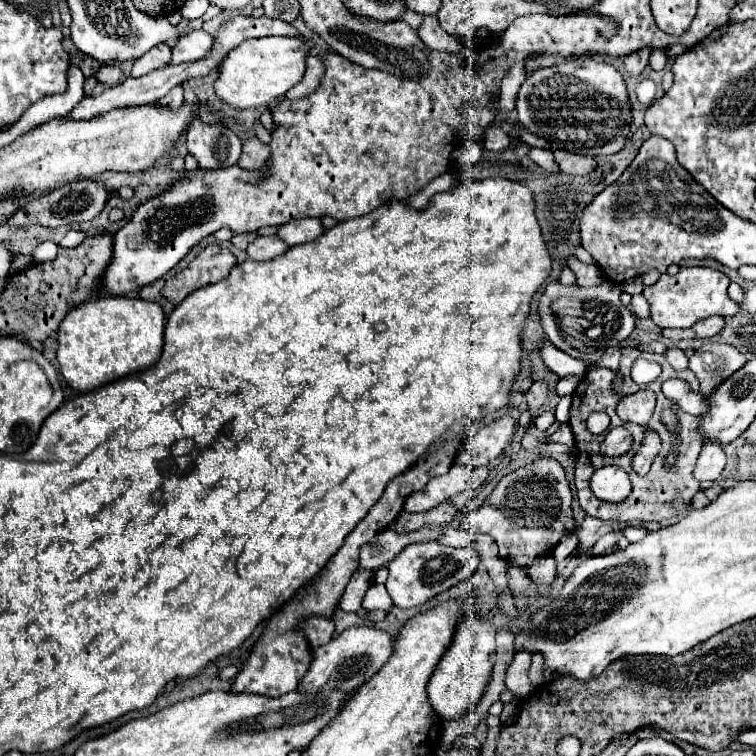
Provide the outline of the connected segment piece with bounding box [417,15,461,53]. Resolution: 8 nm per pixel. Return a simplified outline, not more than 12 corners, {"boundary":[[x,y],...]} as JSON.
{"boundary":[[437,15],[423,17],[421,41],[439,51],[459,53],[461,43],[449,35]]}

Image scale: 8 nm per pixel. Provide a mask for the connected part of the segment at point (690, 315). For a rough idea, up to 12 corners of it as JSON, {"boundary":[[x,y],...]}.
{"boundary":[[681,267],[643,289],[659,329],[733,317],[729,277]]}

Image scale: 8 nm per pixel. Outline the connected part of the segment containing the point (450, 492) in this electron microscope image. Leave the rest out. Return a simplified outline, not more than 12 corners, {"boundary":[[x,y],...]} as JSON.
{"boundary":[[453,463],[405,499],[407,513],[429,511],[459,491],[477,489],[487,467]]}

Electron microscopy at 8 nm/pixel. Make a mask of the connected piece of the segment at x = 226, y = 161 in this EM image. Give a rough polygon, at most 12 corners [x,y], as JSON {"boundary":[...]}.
{"boundary":[[193,119],[187,149],[203,169],[235,165],[241,139]]}

